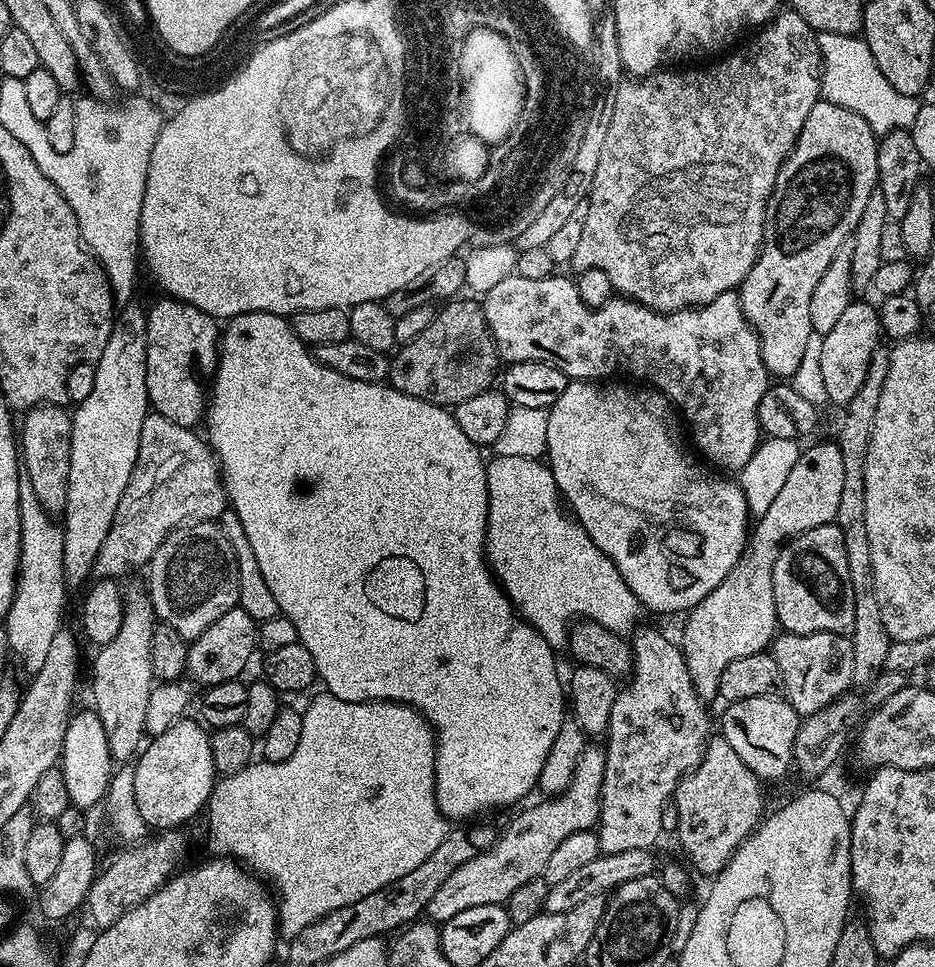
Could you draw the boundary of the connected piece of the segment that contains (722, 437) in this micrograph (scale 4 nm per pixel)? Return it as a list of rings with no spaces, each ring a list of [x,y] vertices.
[[[513,274],[502,278],[502,282],[498,282],[498,286],[494,286],[494,290],[483,293],[482,307],[484,309],[484,317],[488,323],[488,329],[492,332],[492,337],[496,343],[496,351],[501,361],[513,364],[530,362],[531,360],[546,362],[550,366],[565,372],[568,375],[569,381],[590,380],[593,382],[604,382],[612,377],[628,378],[624,376],[633,376],[636,379],[633,381],[647,382],[651,387],[663,392],[672,401],[673,405],[678,409],[687,431],[690,433],[691,443],[693,440],[700,447],[701,453],[699,452],[699,455],[709,465],[715,466],[720,470],[728,470],[724,468],[739,470],[745,468],[750,462],[756,445],[762,439],[760,423],[758,422],[758,402],[762,402],[762,394],[766,394],[766,390],[770,387],[770,377],[766,366],[762,362],[762,350],[760,349],[758,334],[750,327],[747,318],[744,317],[739,295],[735,291],[718,294],[718,298],[714,298],[709,304],[683,308],[677,312],[656,312],[652,308],[642,306],[636,300],[627,298],[613,298],[607,300],[602,306],[588,308],[586,302],[582,302],[582,298],[578,294],[575,279],[570,278],[570,280],[567,280],[566,277],[559,276],[559,274],[553,274],[546,278],[522,278]]]

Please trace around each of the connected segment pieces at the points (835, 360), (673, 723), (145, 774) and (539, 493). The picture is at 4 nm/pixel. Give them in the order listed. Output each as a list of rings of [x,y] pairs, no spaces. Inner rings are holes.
[[[854,302],[846,306],[840,321],[828,332],[823,333],[821,364],[823,384],[828,395],[827,403],[843,406],[858,394],[862,382],[866,382],[866,370],[870,370],[870,358],[874,350],[881,347],[880,313],[868,304]]]
[[[641,627],[630,640],[632,645],[632,674],[627,683],[625,683],[629,684],[626,685],[625,688],[623,685],[622,690],[617,691],[616,697],[614,698],[614,706],[610,706],[610,718],[608,719],[608,730],[606,733],[608,744],[606,743],[606,747],[604,748],[604,753],[606,754],[606,770],[604,771],[604,781],[602,782],[600,818],[598,821],[601,853],[638,850],[639,848],[648,850],[653,847],[651,844],[654,843],[659,836],[662,836],[660,812],[663,810],[664,805],[673,799],[678,782],[682,777],[688,772],[693,772],[698,766],[698,762],[702,762],[706,746],[714,732],[714,720],[708,717],[709,705],[701,700],[698,693],[694,690],[694,682],[690,678],[690,670],[686,666],[683,647],[681,647],[677,641],[675,644],[670,637],[663,636],[656,628],[642,628],[643,627]]]
[[[181,718],[161,736],[151,737],[135,761],[136,769],[130,777],[134,802],[141,821],[156,828],[152,830],[176,830],[199,812],[201,815],[218,779],[209,729],[195,719],[188,719]]]
[[[522,406],[521,408],[513,407],[509,411],[506,418],[506,426],[502,430],[502,434],[498,434],[494,451],[500,457],[497,460],[489,459],[488,466],[488,543],[486,545],[486,559],[489,568],[492,569],[492,575],[498,581],[501,588],[507,594],[508,599],[512,602],[512,607],[517,609],[519,615],[528,623],[533,624],[542,634],[542,638],[546,638],[546,642],[551,644],[553,649],[560,650],[565,647],[568,639],[568,630],[570,622],[579,621],[581,618],[585,620],[597,620],[602,626],[606,626],[606,630],[617,634],[628,634],[637,627],[636,619],[642,613],[642,605],[640,600],[630,590],[630,586],[626,586],[626,582],[622,578],[622,574],[618,574],[618,570],[614,566],[614,562],[608,556],[604,555],[602,550],[598,550],[598,546],[590,538],[590,534],[586,534],[586,530],[580,525],[565,509],[562,507],[562,497],[556,491],[556,483],[554,482],[554,474],[547,463],[540,464],[536,459],[543,457],[548,451],[548,443],[546,442],[546,425],[549,424],[547,408],[539,408],[538,406]]]

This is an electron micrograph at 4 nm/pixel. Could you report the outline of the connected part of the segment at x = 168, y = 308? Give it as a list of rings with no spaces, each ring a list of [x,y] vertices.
[[[159,298],[146,312],[146,343],[144,346],[144,369],[146,370],[146,390],[148,403],[155,411],[162,413],[170,422],[178,422],[178,426],[195,429],[196,423],[206,416],[206,388],[200,385],[196,376],[211,377],[216,371],[218,345],[222,335],[217,321],[202,310],[190,306],[181,300]]]

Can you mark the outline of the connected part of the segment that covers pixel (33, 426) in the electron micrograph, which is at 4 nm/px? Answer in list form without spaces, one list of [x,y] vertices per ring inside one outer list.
[[[41,404],[39,408],[27,409],[23,413],[24,425],[18,428],[18,456],[26,473],[26,483],[49,514],[63,513],[68,497],[72,418],[64,411],[58,404]]]

